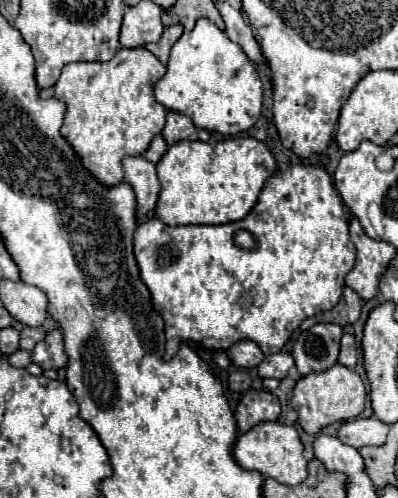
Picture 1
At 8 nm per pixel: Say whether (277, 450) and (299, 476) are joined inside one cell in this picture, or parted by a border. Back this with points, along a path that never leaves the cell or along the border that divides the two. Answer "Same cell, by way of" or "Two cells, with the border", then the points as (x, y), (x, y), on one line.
Same cell, by way of (290, 473)

